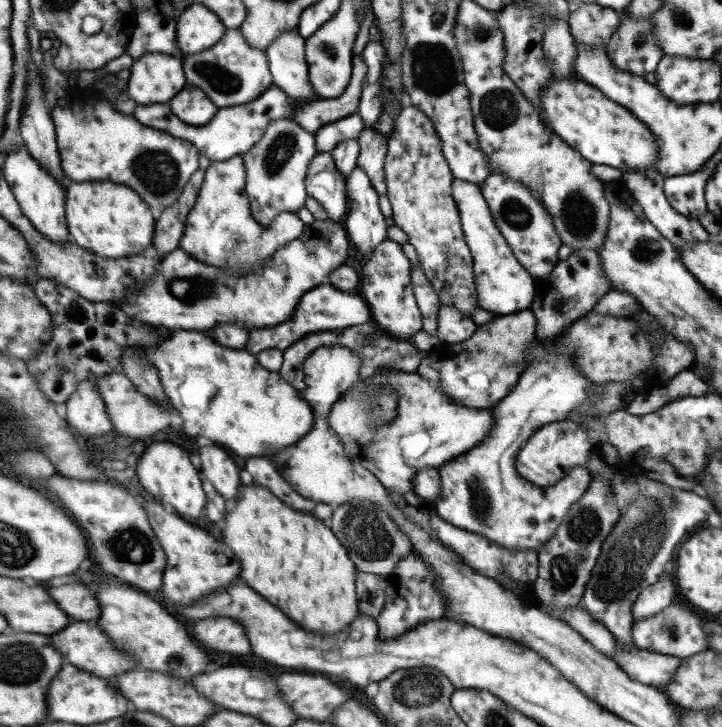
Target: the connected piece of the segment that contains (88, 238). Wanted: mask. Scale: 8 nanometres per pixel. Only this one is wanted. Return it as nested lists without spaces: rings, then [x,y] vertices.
[[[73,182],[65,189],[64,216],[67,230],[77,246],[103,258],[139,254],[151,244],[153,218],[147,204],[127,186],[111,182]]]

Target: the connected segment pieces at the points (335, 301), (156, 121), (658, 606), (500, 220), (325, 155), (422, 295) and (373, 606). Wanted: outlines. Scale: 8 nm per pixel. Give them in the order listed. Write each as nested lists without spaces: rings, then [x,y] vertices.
[[[329,282],[321,283],[307,290],[301,296],[301,302],[297,302],[293,314],[289,320],[277,324],[277,326],[263,327],[259,330],[251,329],[244,346],[249,354],[257,354],[265,349],[285,350],[290,344],[309,335],[309,330],[337,330],[348,326],[363,324],[370,318],[367,303],[358,294],[337,290]]]
[[[271,83],[257,98],[246,102],[244,105],[218,108],[213,118],[207,124],[201,125],[201,130],[199,130],[199,126],[187,126],[187,124],[179,122],[167,110],[167,104],[135,106],[133,116],[143,126],[151,124],[151,128],[155,128],[155,130],[163,130],[163,132],[169,132],[175,138],[191,142],[198,150],[198,153],[202,152],[210,162],[221,162],[221,160],[225,161],[233,156],[242,157],[245,155],[247,150],[251,149],[261,138],[269,122],[289,119],[293,102],[281,89],[278,89],[277,86]]]
[[[661,578],[655,584],[646,586],[633,601],[632,621],[657,614],[671,604],[671,596],[673,596],[673,582],[671,580]]]
[[[489,174],[483,182],[480,182],[479,187],[497,230],[527,274],[539,278],[551,272],[557,263],[557,249],[561,244],[552,218],[547,214],[545,207],[529,194],[524,184],[500,174]]]
[[[319,152],[308,164],[304,187],[331,221],[341,223],[348,209],[343,176],[333,163],[329,152]]]
[[[410,264],[409,276],[412,293],[422,318],[422,329],[425,334],[435,338],[436,316],[440,307],[437,295],[426,276],[413,264]]]
[[[357,571],[354,576],[359,612],[375,618],[385,602],[388,577]]]

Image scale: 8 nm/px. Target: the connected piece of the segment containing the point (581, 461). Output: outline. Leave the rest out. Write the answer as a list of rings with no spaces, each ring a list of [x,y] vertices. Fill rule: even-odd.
[[[566,419],[541,426],[531,435],[516,454],[514,467],[519,476],[534,485],[540,488],[551,487],[566,476],[570,468],[574,466],[586,468],[591,450],[591,444],[583,432],[583,427],[579,423]]]

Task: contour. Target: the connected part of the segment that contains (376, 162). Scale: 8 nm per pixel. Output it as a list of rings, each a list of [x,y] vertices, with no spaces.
[[[363,127],[355,139],[359,150],[356,166],[365,171],[375,192],[385,195],[386,184],[384,181],[383,165],[387,152],[387,139],[383,138],[371,127]]]

